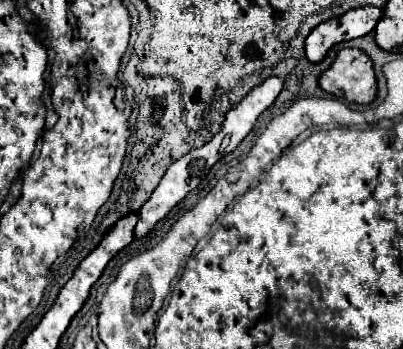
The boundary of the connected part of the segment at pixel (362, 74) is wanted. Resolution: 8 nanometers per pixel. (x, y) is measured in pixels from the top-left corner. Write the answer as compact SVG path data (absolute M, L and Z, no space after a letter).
M342 49L332 67L322 73L320 87L352 103L372 103L376 97L374 63L362 49Z

